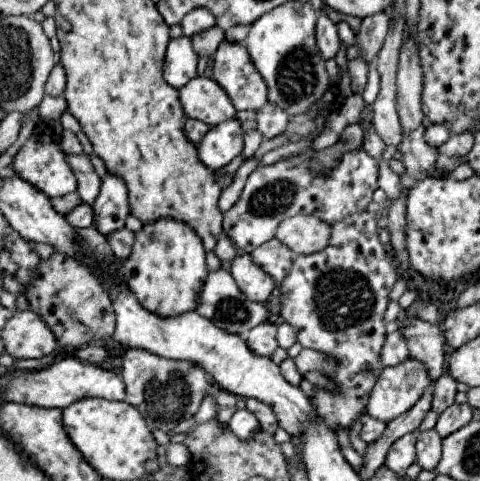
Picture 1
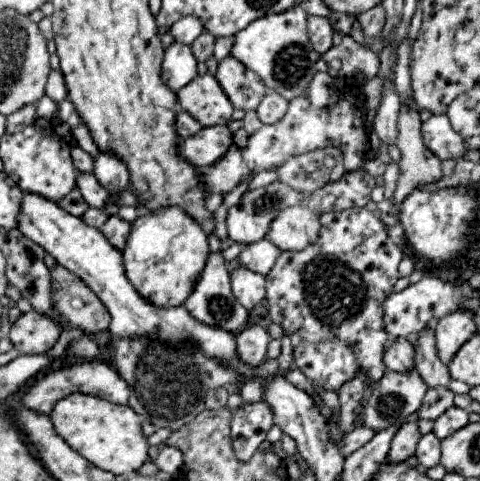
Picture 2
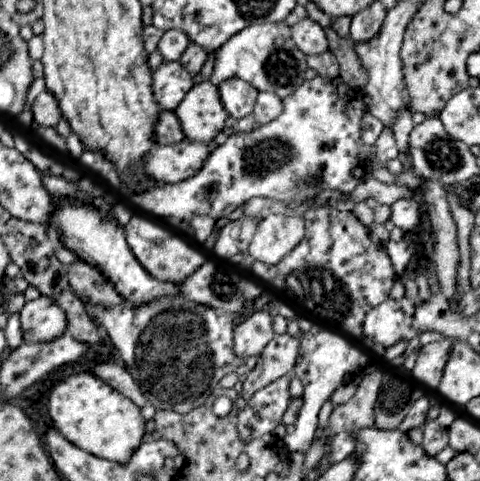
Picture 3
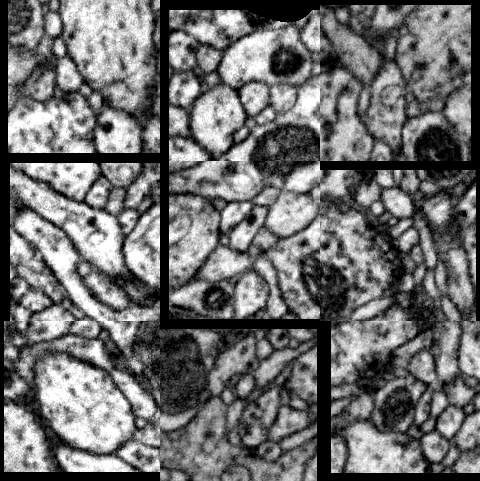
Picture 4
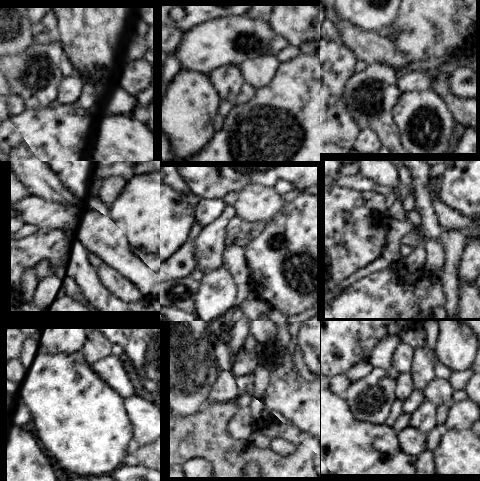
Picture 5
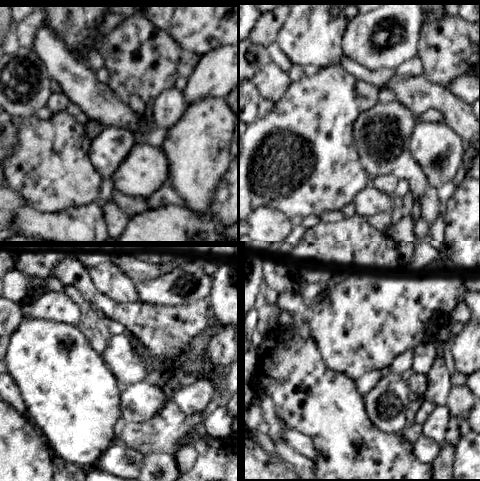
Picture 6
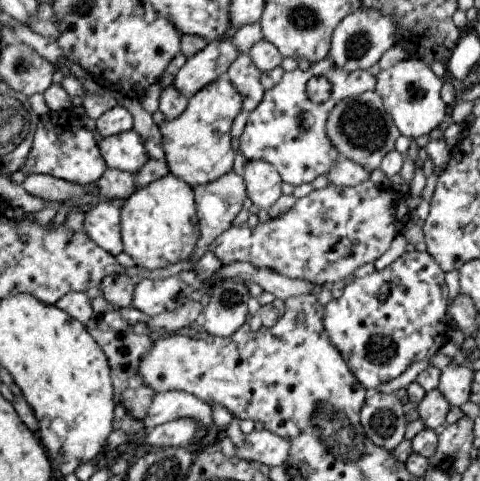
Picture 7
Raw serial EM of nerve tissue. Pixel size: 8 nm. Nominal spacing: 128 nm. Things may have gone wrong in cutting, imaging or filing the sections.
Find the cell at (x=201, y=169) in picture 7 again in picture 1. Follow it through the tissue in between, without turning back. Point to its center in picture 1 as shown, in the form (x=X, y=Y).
(x=201, y=99)

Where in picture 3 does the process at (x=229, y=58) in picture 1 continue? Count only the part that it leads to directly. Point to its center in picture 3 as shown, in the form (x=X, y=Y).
(x=238, y=99)

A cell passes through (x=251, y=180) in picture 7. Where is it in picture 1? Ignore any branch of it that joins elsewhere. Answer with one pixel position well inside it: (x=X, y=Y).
(x=303, y=234)

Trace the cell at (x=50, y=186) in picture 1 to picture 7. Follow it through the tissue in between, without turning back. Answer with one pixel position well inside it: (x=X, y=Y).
(x=62, y=147)

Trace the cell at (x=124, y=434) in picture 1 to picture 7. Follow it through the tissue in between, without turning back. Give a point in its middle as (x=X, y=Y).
(x=63, y=376)

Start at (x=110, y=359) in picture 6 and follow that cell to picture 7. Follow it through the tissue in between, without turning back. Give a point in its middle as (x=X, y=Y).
(x=288, y=377)

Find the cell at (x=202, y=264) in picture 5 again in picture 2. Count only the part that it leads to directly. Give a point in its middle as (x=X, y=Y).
(x=247, y=222)

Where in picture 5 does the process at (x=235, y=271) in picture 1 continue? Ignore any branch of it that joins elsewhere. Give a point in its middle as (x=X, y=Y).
(x=216, y=295)

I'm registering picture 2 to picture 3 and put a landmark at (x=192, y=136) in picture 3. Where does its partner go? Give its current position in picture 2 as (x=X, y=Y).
(x=198, y=125)

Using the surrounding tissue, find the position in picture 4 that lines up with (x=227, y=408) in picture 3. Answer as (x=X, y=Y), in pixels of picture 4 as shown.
(x=218, y=426)

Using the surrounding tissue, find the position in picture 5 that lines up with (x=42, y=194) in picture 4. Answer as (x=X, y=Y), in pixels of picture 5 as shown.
(x=66, y=196)

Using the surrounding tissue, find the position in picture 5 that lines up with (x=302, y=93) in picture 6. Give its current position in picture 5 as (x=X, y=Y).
(x=287, y=73)

